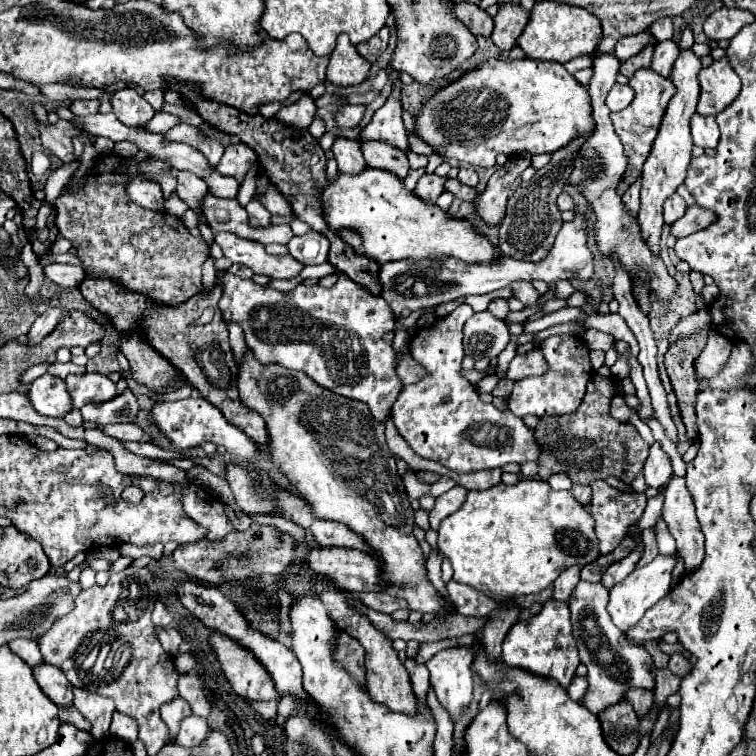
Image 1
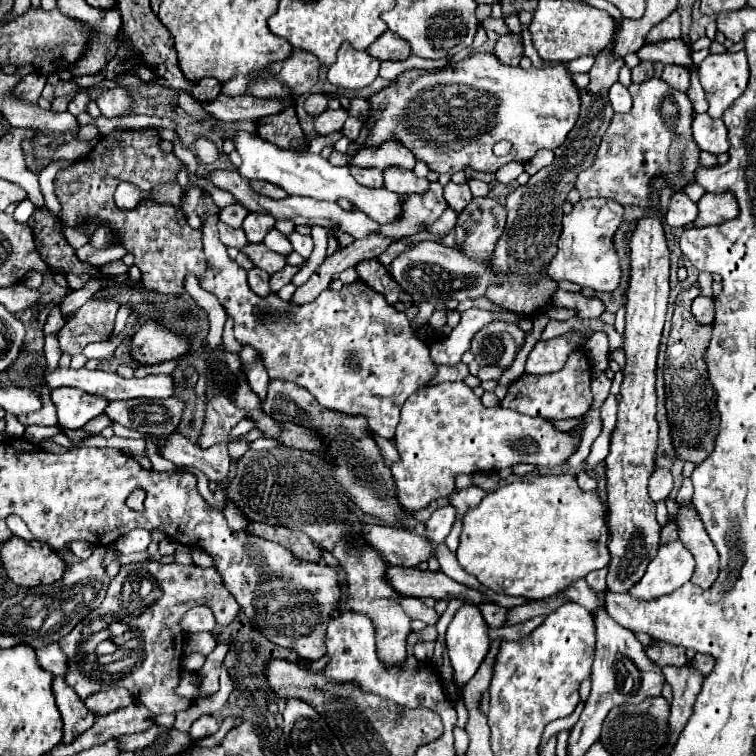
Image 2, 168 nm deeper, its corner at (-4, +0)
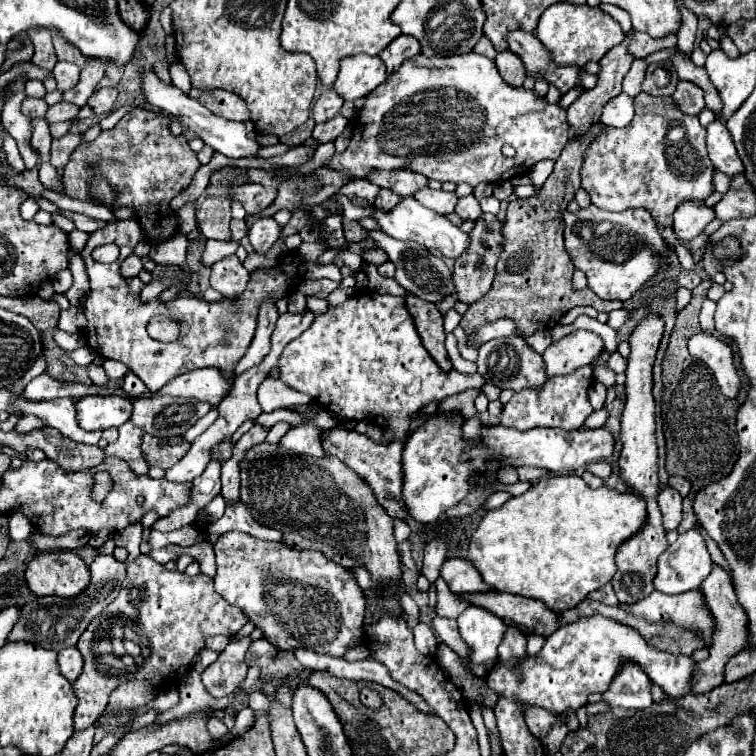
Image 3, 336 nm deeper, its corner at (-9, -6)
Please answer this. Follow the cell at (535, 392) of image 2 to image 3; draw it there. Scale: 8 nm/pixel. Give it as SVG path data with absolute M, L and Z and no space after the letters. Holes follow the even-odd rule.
M584 366L572 374L548 378L548 382L542 386L542 392L516 392L500 414L502 426L516 428L520 432L526 432L538 426L578 430L584 424L584 420L592 414L592 406L586 396L586 390L592 386L592 382L594 382L592 366ZM552 422L558 422L558 424L552 426Z

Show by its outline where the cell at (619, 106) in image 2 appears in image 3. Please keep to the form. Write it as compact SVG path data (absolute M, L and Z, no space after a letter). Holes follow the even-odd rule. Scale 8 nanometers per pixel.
M622 92L604 106L604 110L600 114L600 122L610 128L622 128L622 126L630 124L632 116L634 116L634 100Z

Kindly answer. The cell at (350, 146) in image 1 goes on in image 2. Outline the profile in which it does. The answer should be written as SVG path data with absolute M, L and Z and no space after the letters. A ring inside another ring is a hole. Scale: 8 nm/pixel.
M349 166L349 172L363 186L369 186L369 188L381 188L383 186L383 176L381 176L381 170L377 170L377 168Z

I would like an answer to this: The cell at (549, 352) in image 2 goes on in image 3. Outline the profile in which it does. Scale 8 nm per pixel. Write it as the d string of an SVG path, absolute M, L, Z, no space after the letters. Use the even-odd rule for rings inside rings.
M576 330L556 342L552 342L542 354L548 376L572 374L574 370L594 364L604 352L604 342L598 334L588 330Z

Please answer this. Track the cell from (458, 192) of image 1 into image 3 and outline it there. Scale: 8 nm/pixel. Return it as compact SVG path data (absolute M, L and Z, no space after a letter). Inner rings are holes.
M470 194L470 196L464 196L464 198L458 200L458 204L456 204L456 214L458 214L460 218L464 218L464 220L476 220L476 218L482 214L482 210L480 210L478 200Z

